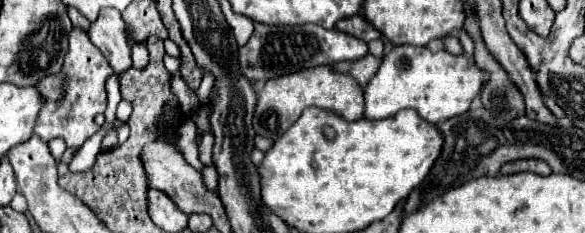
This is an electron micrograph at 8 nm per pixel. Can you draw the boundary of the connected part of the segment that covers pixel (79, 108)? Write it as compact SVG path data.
M74 28L70 32L70 52L66 54L64 68L56 76L46 76L42 78L36 88L42 92L46 98L46 104L38 116L38 124L34 132L48 142L54 136L62 136L66 146L72 150L78 150L96 130L98 126L94 124L96 114L104 114L106 110L106 80L114 74L106 58L94 48L94 44L88 40L88 36Z

